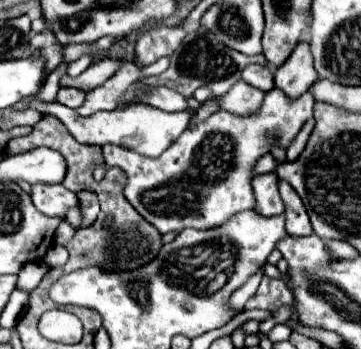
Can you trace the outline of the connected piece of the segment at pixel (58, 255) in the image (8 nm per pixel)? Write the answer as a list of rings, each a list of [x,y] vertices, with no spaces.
[[[52,246],[52,248],[46,252],[46,256],[44,256],[44,262],[48,264],[48,268],[62,266],[62,264],[66,264],[66,260],[68,260],[68,252],[66,252],[64,246]]]

